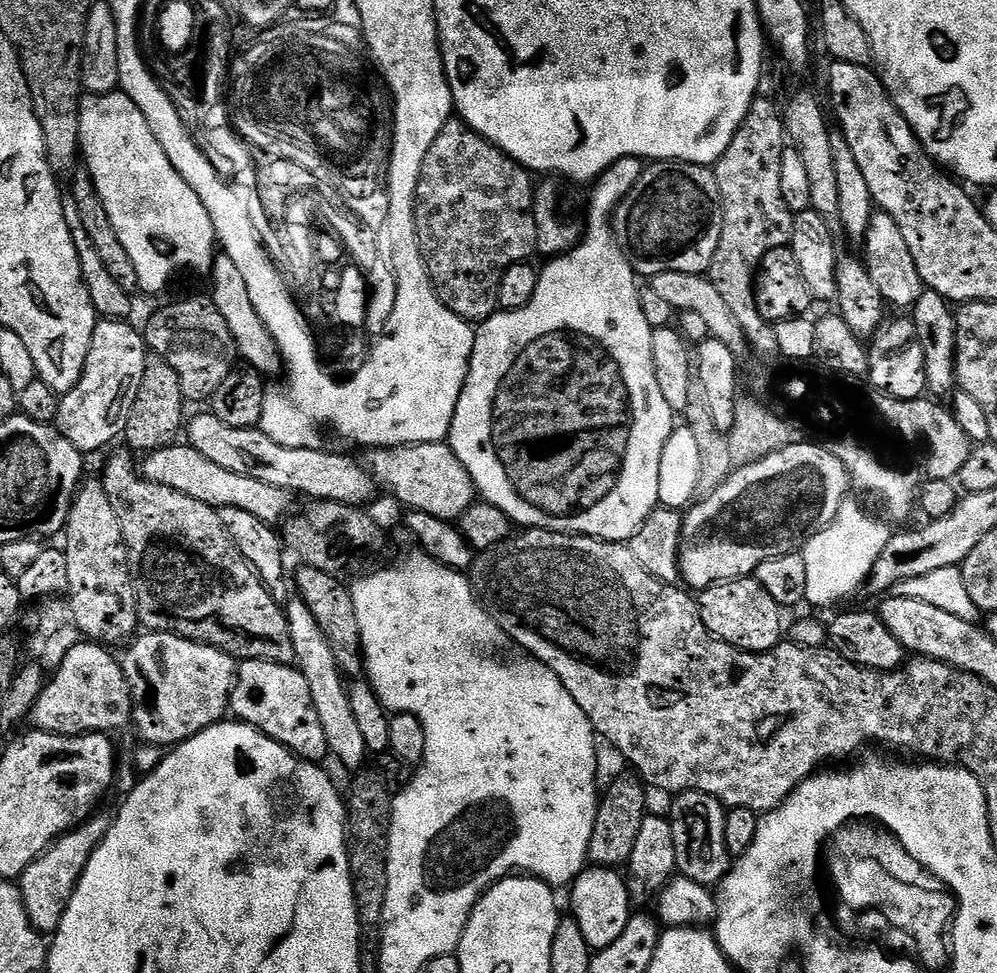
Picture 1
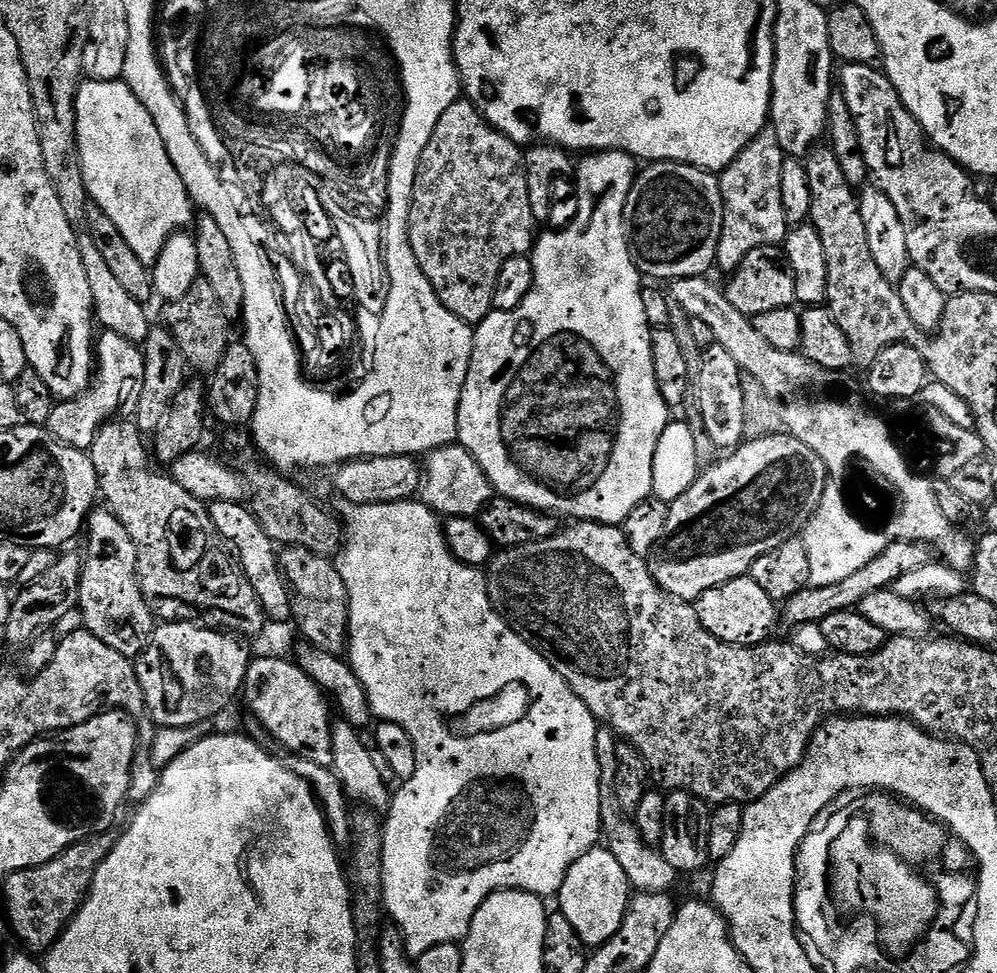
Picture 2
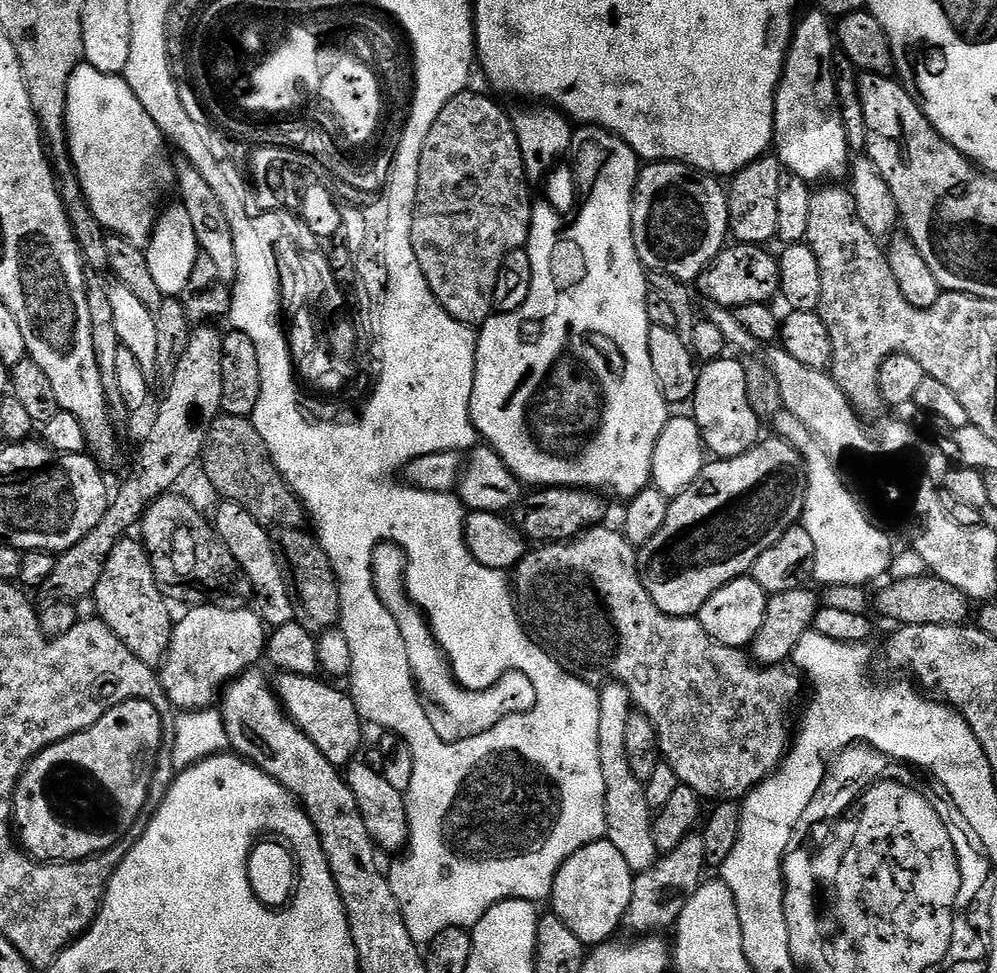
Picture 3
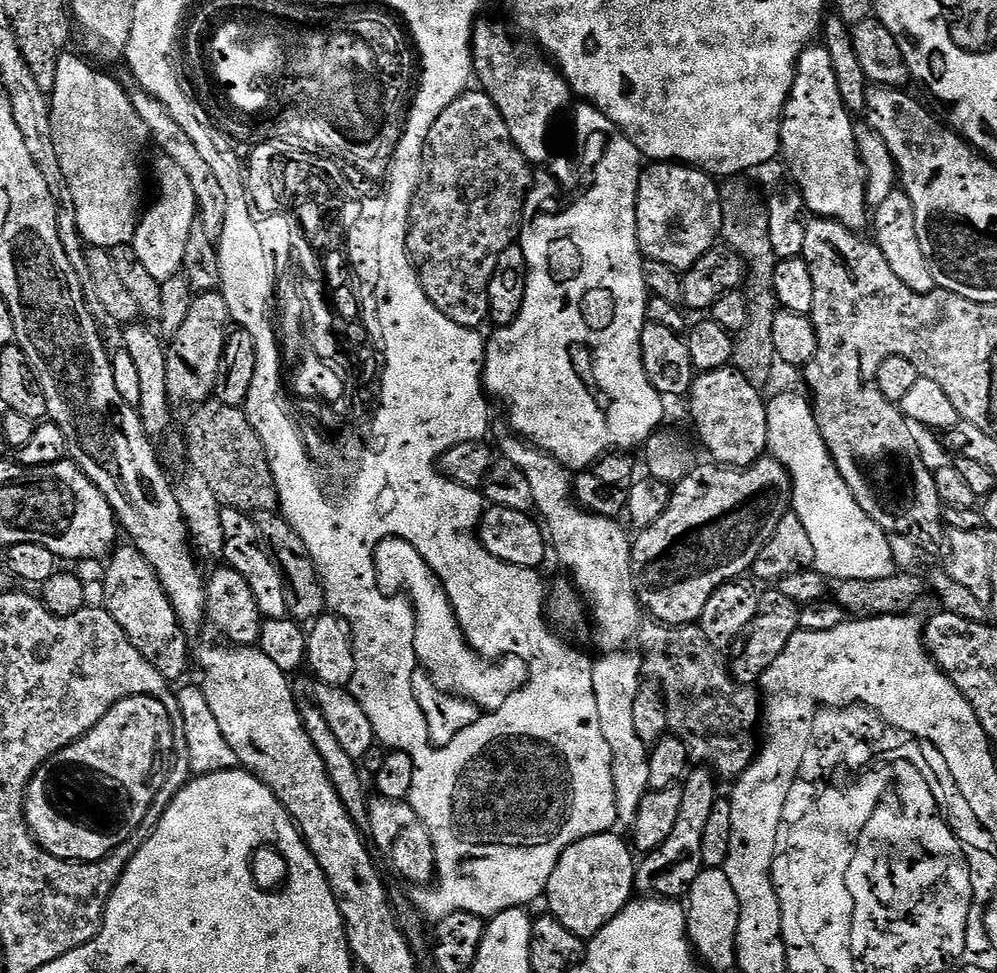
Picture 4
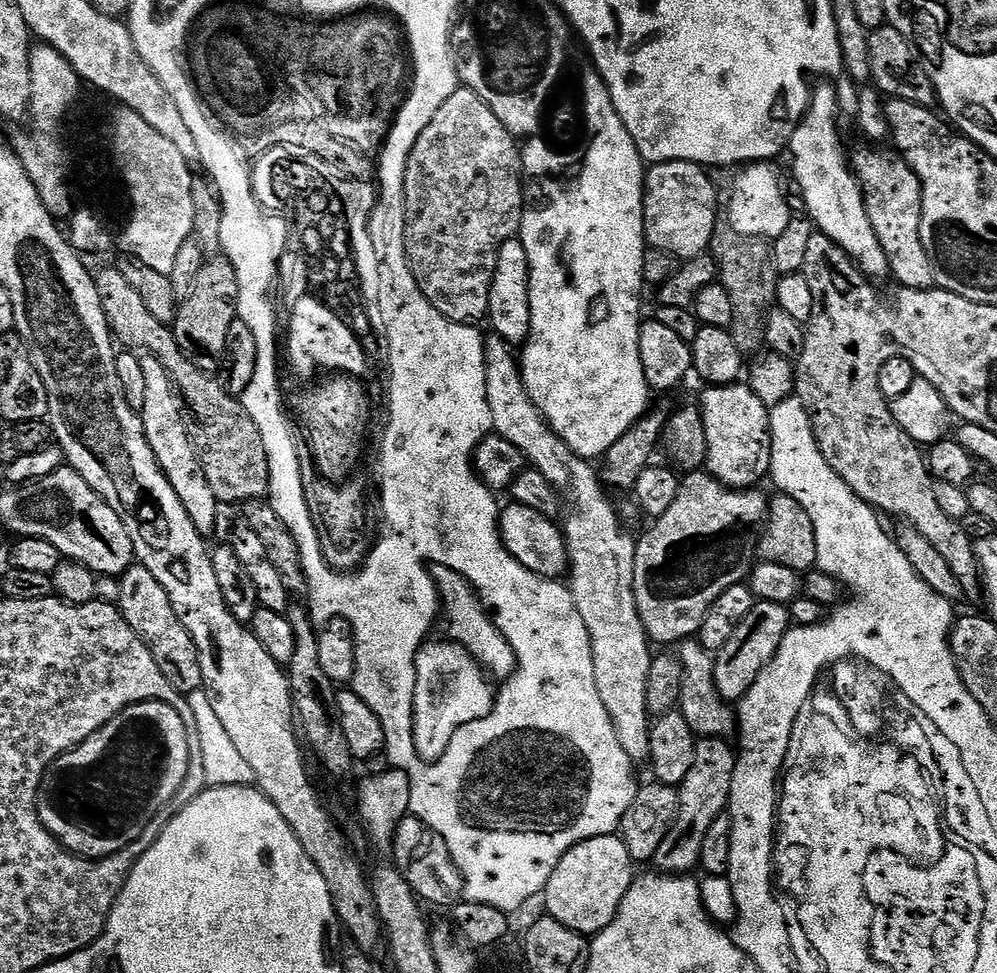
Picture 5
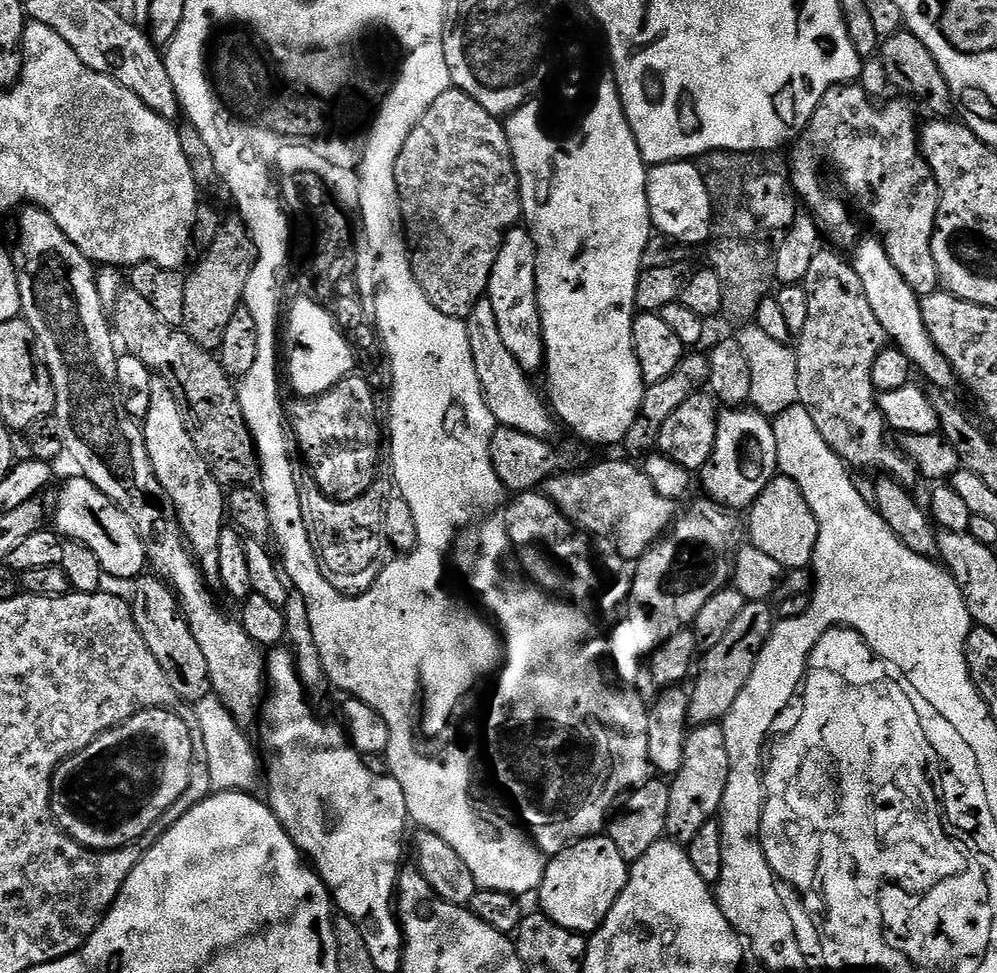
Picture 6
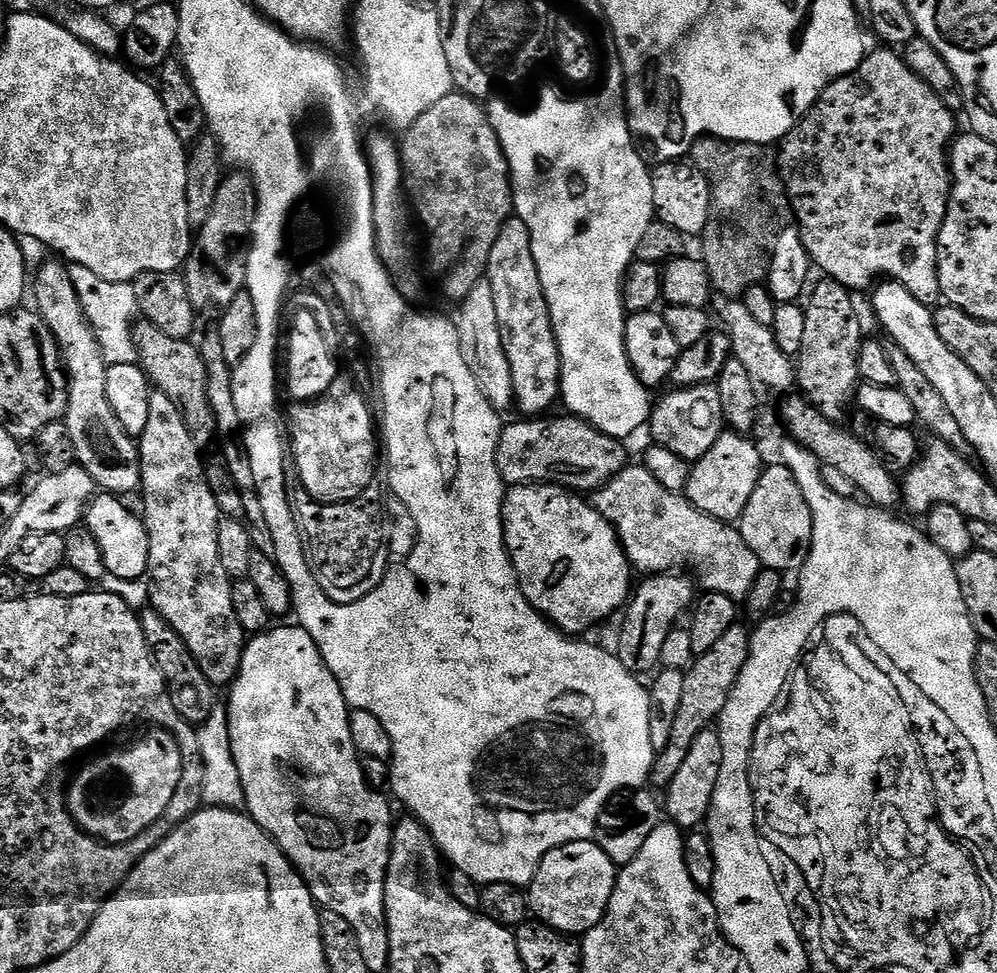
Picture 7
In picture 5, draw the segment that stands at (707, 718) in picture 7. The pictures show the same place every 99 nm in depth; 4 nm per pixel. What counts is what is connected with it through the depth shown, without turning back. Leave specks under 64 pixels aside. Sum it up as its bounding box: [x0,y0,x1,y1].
[714,600,790,702]

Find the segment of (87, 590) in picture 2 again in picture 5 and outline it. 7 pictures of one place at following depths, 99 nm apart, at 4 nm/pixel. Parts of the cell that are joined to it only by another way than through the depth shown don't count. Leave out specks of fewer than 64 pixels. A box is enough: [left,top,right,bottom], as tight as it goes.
[118,562,204,693]

